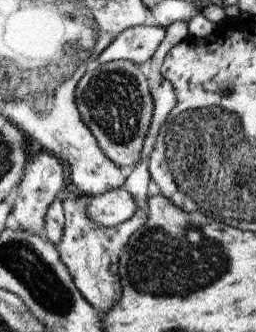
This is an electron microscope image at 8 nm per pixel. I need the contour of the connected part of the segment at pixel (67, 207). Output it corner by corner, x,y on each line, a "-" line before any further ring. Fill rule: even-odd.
79,195
75,198
61,196
64,225
56,249
58,258
61,259
61,263
64,263
81,297
95,309
105,311
121,296
121,287
119,287
119,279
117,279
119,254
123,251
131,234
145,223
147,213
145,210
135,210
127,221
105,229
105,227
93,223
91,219
87,219
87,215
85,215
87,200
89,200
89,196

